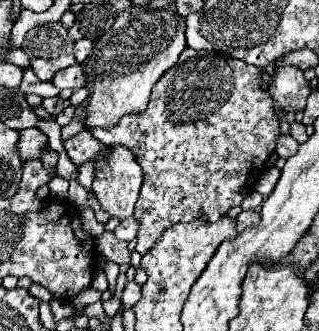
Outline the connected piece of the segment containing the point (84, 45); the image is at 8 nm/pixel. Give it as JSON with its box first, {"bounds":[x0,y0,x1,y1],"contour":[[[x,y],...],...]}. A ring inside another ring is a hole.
{"bounds":[73,39,93,63],"contour":[[[89,39],[75,41],[75,47],[73,47],[73,51],[75,51],[75,59],[77,59],[77,63],[83,63],[83,61],[87,59],[87,55],[91,53],[91,47],[93,47],[93,43],[91,43]]]}

